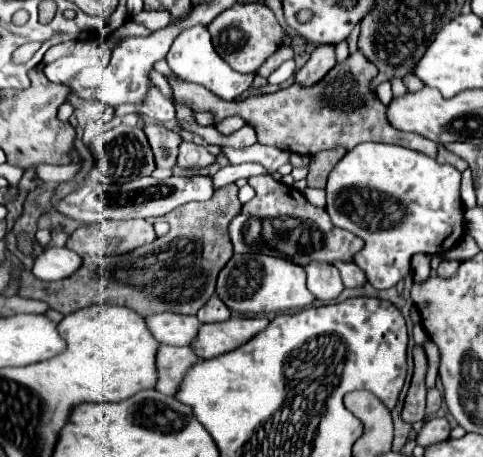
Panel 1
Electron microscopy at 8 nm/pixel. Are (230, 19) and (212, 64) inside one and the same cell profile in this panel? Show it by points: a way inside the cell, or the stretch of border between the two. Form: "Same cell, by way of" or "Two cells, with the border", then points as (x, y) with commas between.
Two cells, with the border (208, 26), (213, 46), (218, 55), (234, 71), (255, 74)

